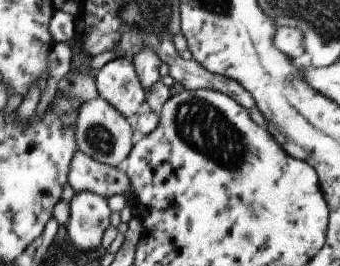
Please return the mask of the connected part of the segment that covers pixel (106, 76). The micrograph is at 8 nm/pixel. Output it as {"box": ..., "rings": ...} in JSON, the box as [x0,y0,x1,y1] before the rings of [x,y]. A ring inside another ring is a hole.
{"box":[95,56,145,120],"rings":[[[118,56],[95,73],[99,97],[130,120],[145,109],[145,90],[131,58]]]}

